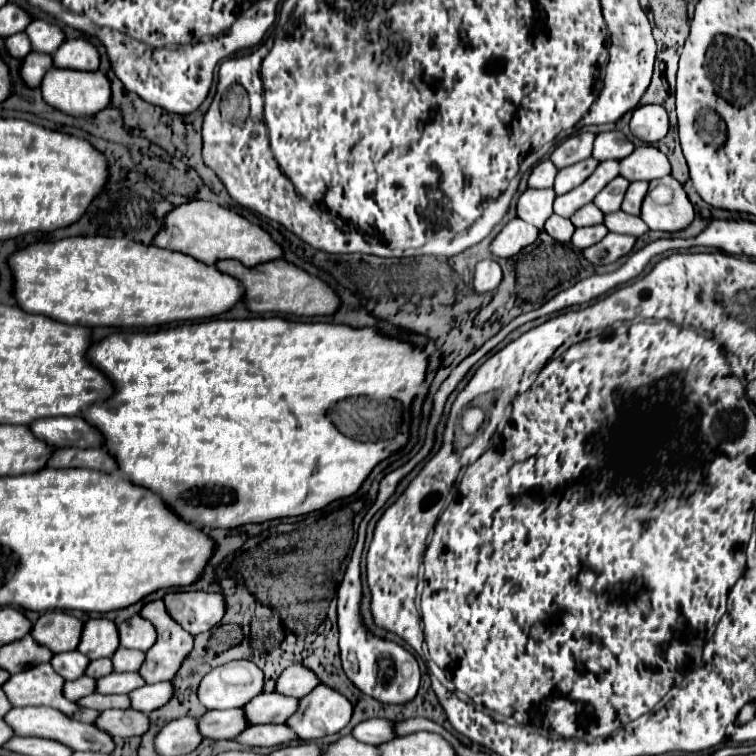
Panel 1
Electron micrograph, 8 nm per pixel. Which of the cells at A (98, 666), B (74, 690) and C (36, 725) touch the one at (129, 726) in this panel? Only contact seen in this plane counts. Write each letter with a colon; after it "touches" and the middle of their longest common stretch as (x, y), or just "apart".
A: apart
B: apart
C: touches (102, 731)

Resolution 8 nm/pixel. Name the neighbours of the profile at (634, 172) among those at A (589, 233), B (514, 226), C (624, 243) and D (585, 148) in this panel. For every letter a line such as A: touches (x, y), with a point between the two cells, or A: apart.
A: apart
B: apart
C: apart
D: apart

